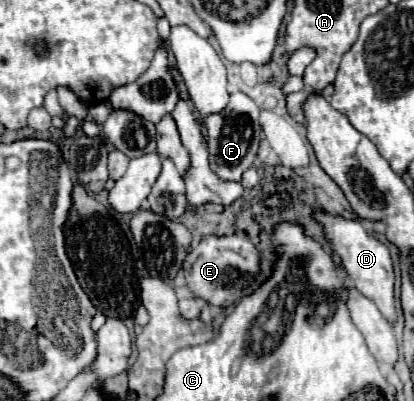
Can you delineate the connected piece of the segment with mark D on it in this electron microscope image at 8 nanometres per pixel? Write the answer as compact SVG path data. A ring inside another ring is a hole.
M315 212L315 218L325 226L325 234L331 242L333 252L337 252L343 260L343 266L353 282L353 286L367 296L369 300L373 300L377 304L377 308L381 310L381 314L385 316L385 320L389 324L397 322L397 310L395 310L395 272L393 272L393 260L391 260L391 252L389 246L385 242L381 242L379 238L375 238L373 234L369 234L361 222L357 220L347 220L329 212Z

